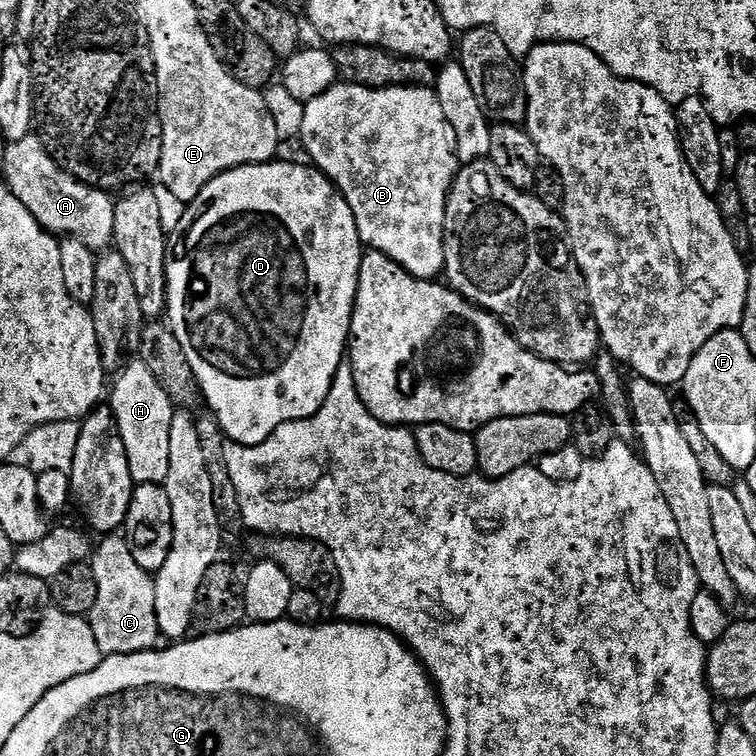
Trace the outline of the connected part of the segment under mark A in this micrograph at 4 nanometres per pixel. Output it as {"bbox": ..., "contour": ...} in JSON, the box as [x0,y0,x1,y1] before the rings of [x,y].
{"bbox":[2,134,116,250],"contour":[[[29,134],[8,144],[6,154],[2,157],[3,179],[8,188],[49,232],[81,236],[86,246],[94,250],[107,249],[113,243],[116,209],[113,197],[108,197],[103,192],[103,187],[91,188],[90,185],[75,180],[71,176],[73,173],[62,166],[47,143],[39,135],[35,135]]]}

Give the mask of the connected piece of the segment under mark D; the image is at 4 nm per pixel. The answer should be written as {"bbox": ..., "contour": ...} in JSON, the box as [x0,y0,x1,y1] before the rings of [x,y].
{"bbox":[164,159,362,444],"contour":[[[280,159],[241,164],[213,178],[185,207],[180,220],[175,221],[173,228],[176,229],[173,232],[171,229],[167,237],[168,253],[164,263],[168,279],[167,323],[178,342],[182,342],[182,350],[186,350],[186,358],[190,362],[190,370],[200,389],[203,403],[212,407],[209,408],[211,415],[224,429],[225,437],[237,444],[260,444],[285,420],[303,420],[319,409],[328,397],[337,369],[345,359],[348,334],[352,330],[352,311],[356,305],[362,245],[356,219],[346,198],[319,168],[307,163],[287,164]]]}

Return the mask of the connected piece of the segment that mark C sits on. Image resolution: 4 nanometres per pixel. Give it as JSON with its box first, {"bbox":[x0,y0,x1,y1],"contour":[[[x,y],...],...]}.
{"bbox":[86,534,161,656],"contour":[[[108,534],[104,540],[95,545],[90,557],[90,563],[94,570],[94,582],[98,582],[98,598],[94,602],[92,611],[87,613],[86,619],[92,625],[94,638],[98,642],[101,653],[104,656],[123,656],[126,652],[146,652],[157,647],[156,639],[161,639],[158,626],[158,614],[154,610],[154,594],[156,593],[156,581],[153,573],[142,570],[138,562],[134,562],[132,547],[127,539],[120,534]]]}

